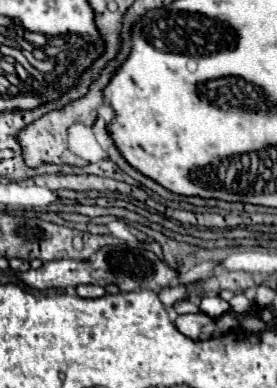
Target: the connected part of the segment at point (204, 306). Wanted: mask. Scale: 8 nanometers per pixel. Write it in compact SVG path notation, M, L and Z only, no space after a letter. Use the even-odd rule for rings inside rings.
M202 296L202 302L200 302L200 310L212 318L224 314L230 310L230 304L226 300L222 300L220 296Z

